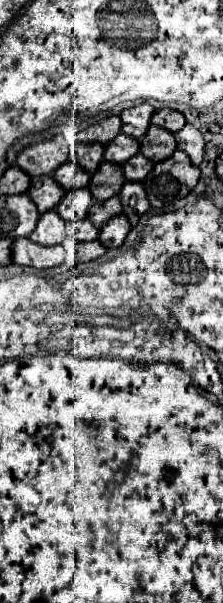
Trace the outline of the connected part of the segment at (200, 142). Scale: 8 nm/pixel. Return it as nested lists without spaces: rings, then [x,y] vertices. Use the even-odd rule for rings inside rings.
[[[185,124],[183,130],[175,132],[175,140],[177,140],[177,148],[183,150],[195,166],[199,166],[203,160],[203,148],[205,148],[205,140],[201,132],[193,124]]]

